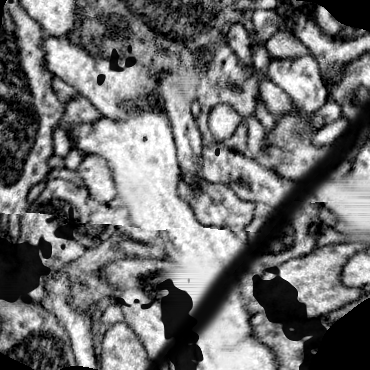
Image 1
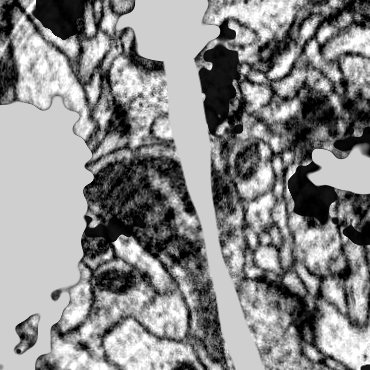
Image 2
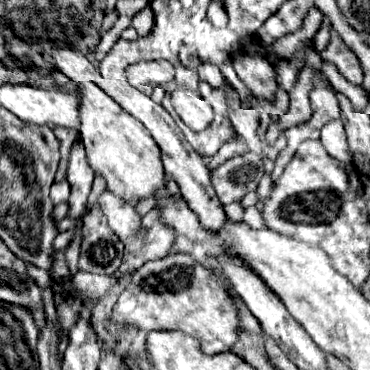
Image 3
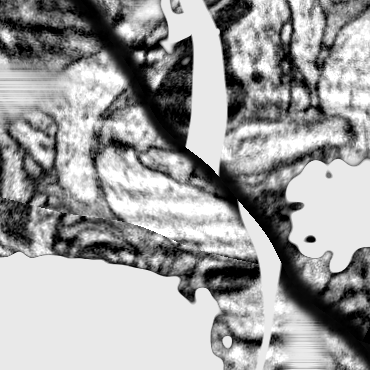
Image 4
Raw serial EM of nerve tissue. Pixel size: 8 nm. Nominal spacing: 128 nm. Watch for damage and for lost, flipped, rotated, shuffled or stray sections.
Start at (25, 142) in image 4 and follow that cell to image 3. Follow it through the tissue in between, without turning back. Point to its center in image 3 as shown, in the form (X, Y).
(117, 145)

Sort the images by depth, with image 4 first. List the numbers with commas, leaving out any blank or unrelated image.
4, 1, 3, 2

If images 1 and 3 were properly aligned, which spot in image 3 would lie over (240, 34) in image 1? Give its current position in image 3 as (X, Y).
(136, 34)

